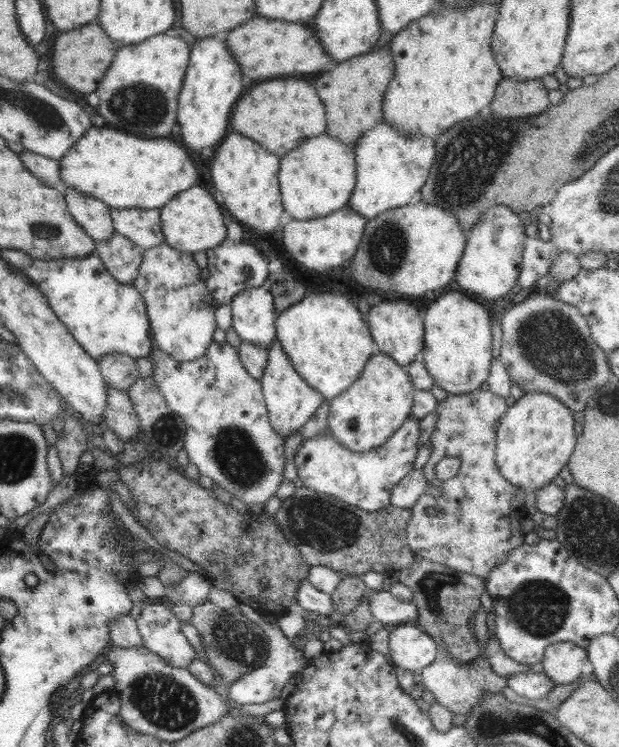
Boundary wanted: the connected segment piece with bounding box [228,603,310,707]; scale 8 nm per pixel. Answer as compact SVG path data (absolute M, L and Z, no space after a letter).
M239 603L237 607L240 608L243 615L256 623L268 637L269 653L261 667L255 668L252 672L242 674L232 684L229 684L228 696L230 696L231 702L238 707L244 704L264 704L268 700L279 698L282 688L284 688L284 684L288 682L288 679L292 676L297 677L298 673L308 666L310 660L304 657L302 650L290 645L290 640L282 633L279 626L265 622L262 616L248 604Z

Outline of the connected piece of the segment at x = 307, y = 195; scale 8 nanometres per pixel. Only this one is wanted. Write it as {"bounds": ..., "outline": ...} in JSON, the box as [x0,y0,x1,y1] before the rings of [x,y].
{"bounds":[278,133,356,220],"outline":[[[326,133],[301,142],[281,156],[278,171],[284,210],[296,220],[328,216],[349,204],[356,186],[355,143],[346,144]]]}

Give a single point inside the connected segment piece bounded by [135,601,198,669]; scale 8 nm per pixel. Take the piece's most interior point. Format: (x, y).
(160, 628)

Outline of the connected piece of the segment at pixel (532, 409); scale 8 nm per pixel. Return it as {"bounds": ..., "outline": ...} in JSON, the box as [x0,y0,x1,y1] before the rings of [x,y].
{"bounds":[495,393,577,492],"outline":[[[524,393],[496,425],[495,454],[500,475],[526,492],[550,484],[568,465],[577,444],[573,413],[550,394]]]}

